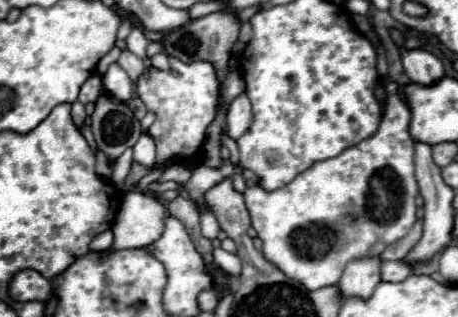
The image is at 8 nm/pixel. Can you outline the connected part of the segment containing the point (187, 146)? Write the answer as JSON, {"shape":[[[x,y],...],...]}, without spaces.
{"shape":[[[171,59],[171,69],[169,71],[157,71],[157,69],[147,69],[139,83],[135,85],[127,73],[113,63],[109,71],[103,75],[103,89],[119,99],[119,101],[129,101],[133,93],[137,91],[143,103],[147,105],[149,111],[157,115],[157,121],[149,127],[149,135],[157,143],[157,165],[165,163],[169,159],[177,161],[193,161],[199,157],[199,149],[205,139],[205,129],[207,125],[215,119],[215,109],[217,109],[217,89],[219,81],[215,77],[215,69],[211,63],[181,63],[179,59]]]}

